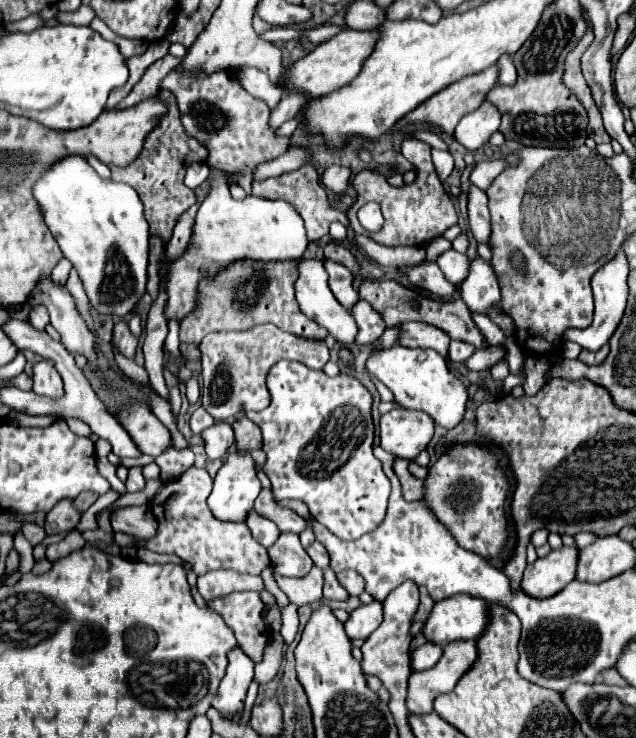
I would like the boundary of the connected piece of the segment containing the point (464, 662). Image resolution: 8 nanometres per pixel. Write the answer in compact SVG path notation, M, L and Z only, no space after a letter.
M477 640L451 642L445 646L441 660L423 672L413 672L409 678L407 708L413 714L433 710L433 700L455 688L457 680L477 660Z

